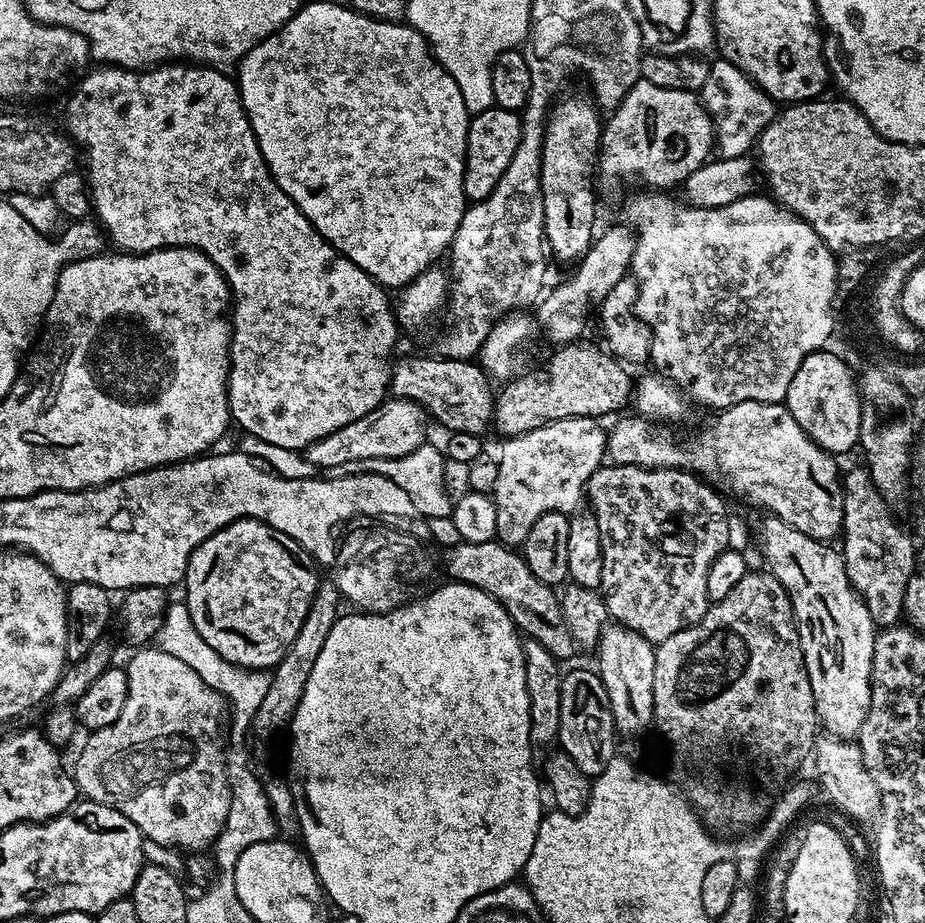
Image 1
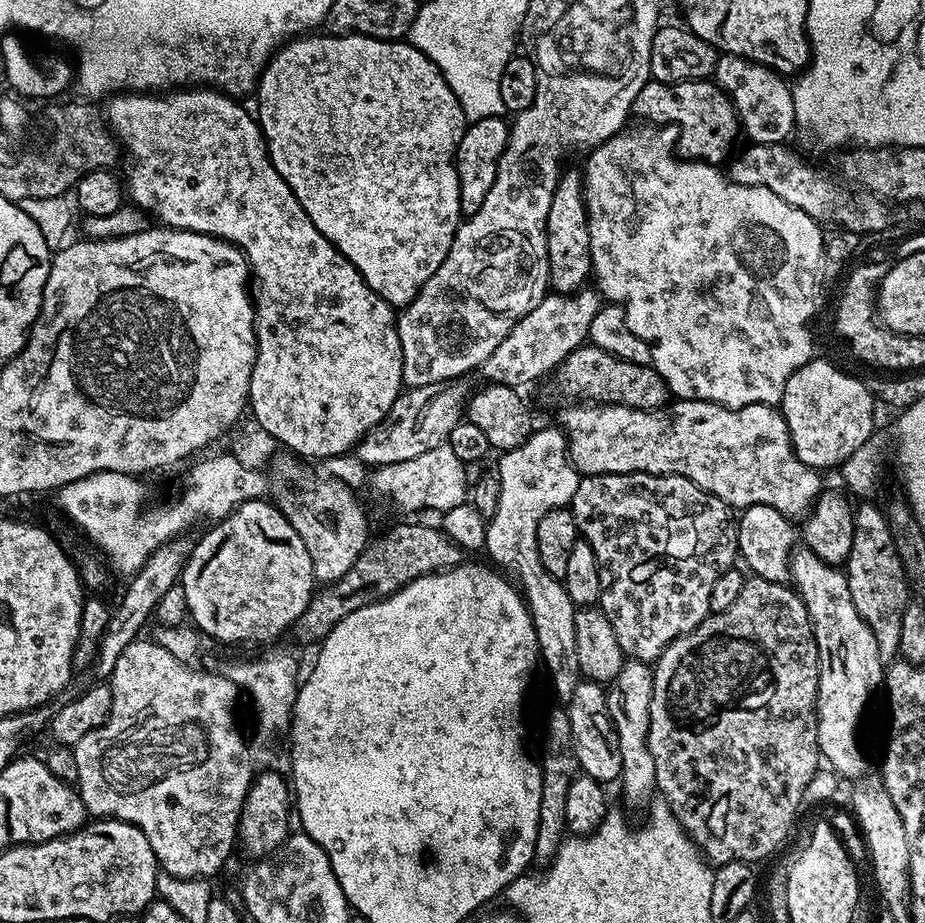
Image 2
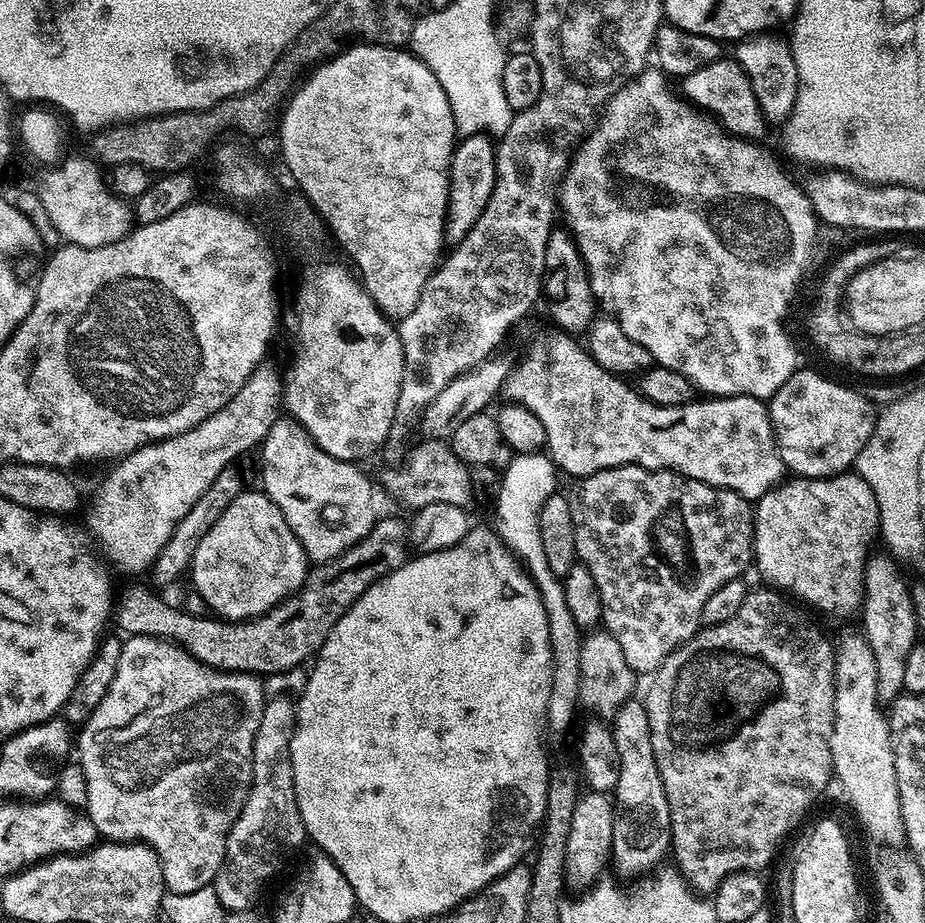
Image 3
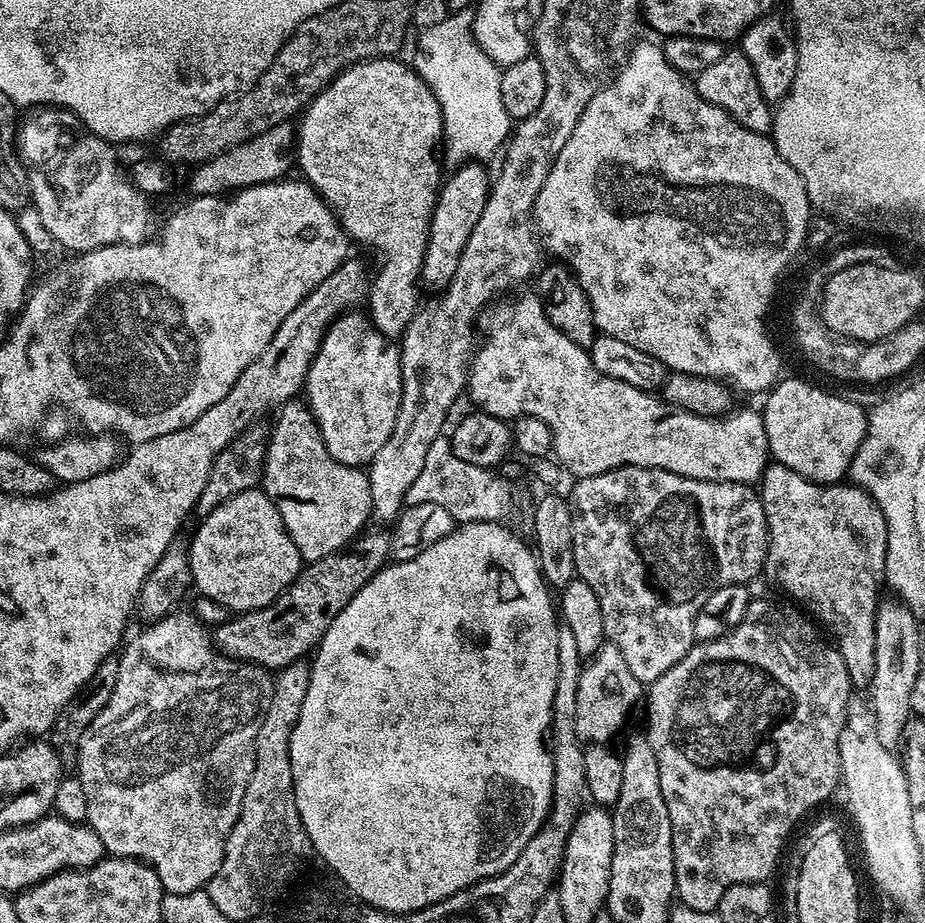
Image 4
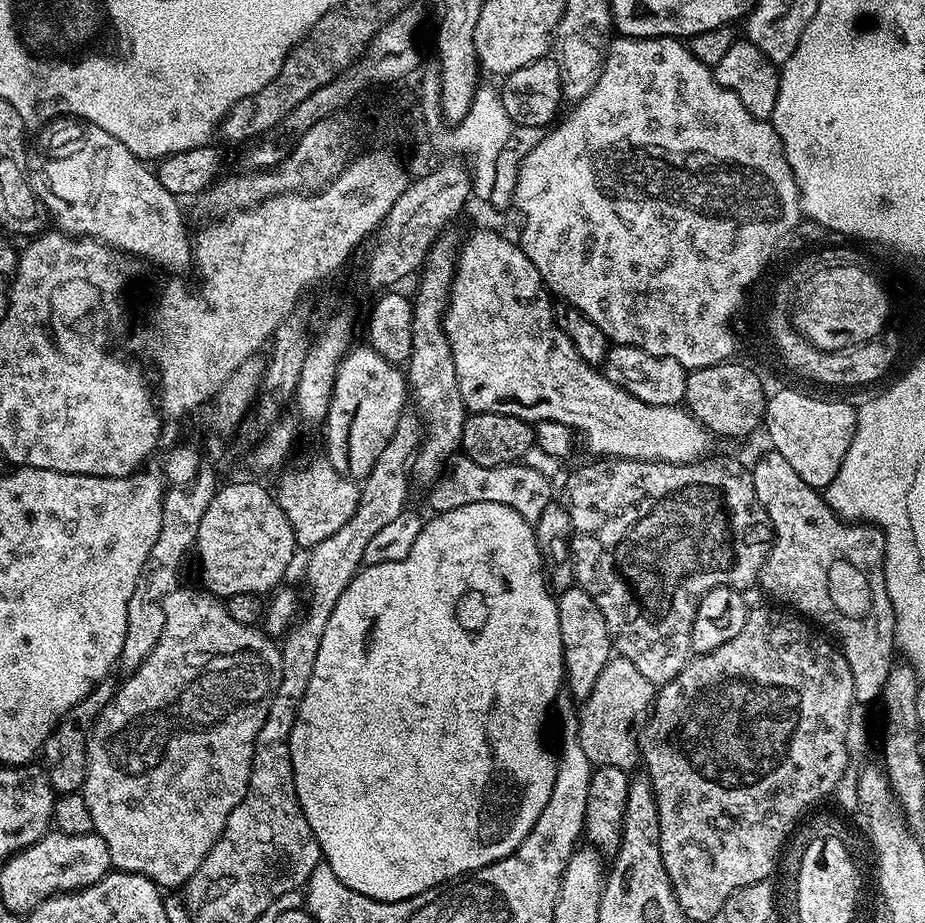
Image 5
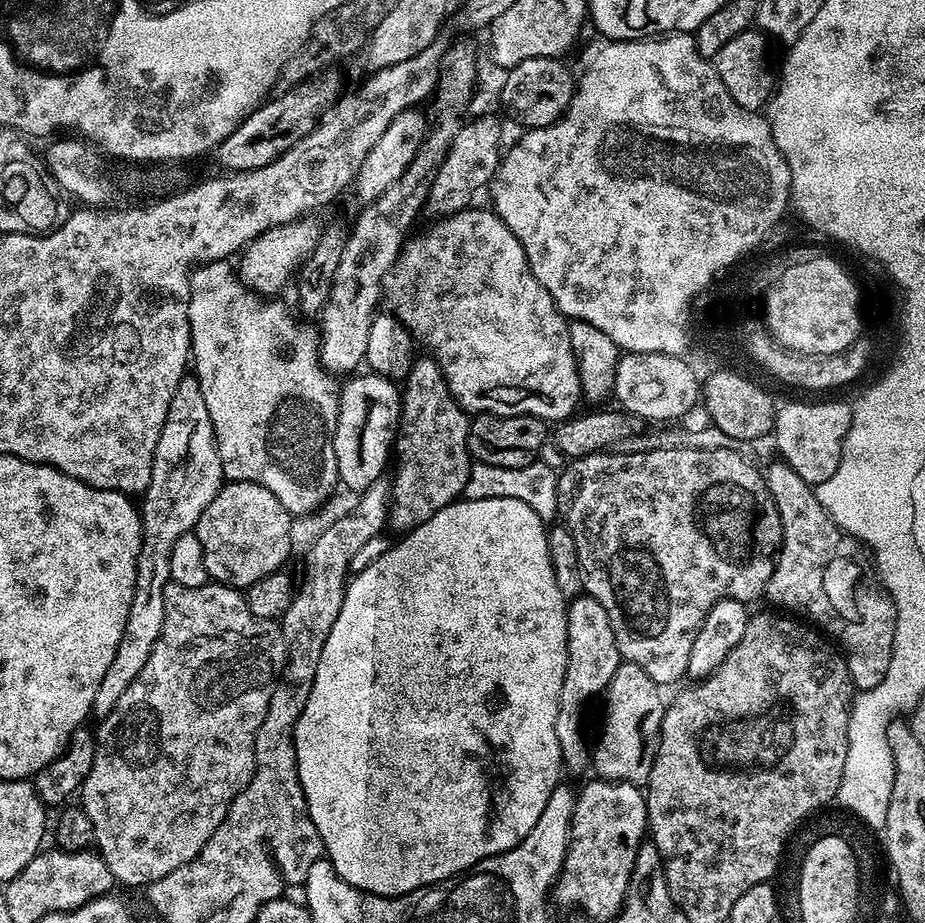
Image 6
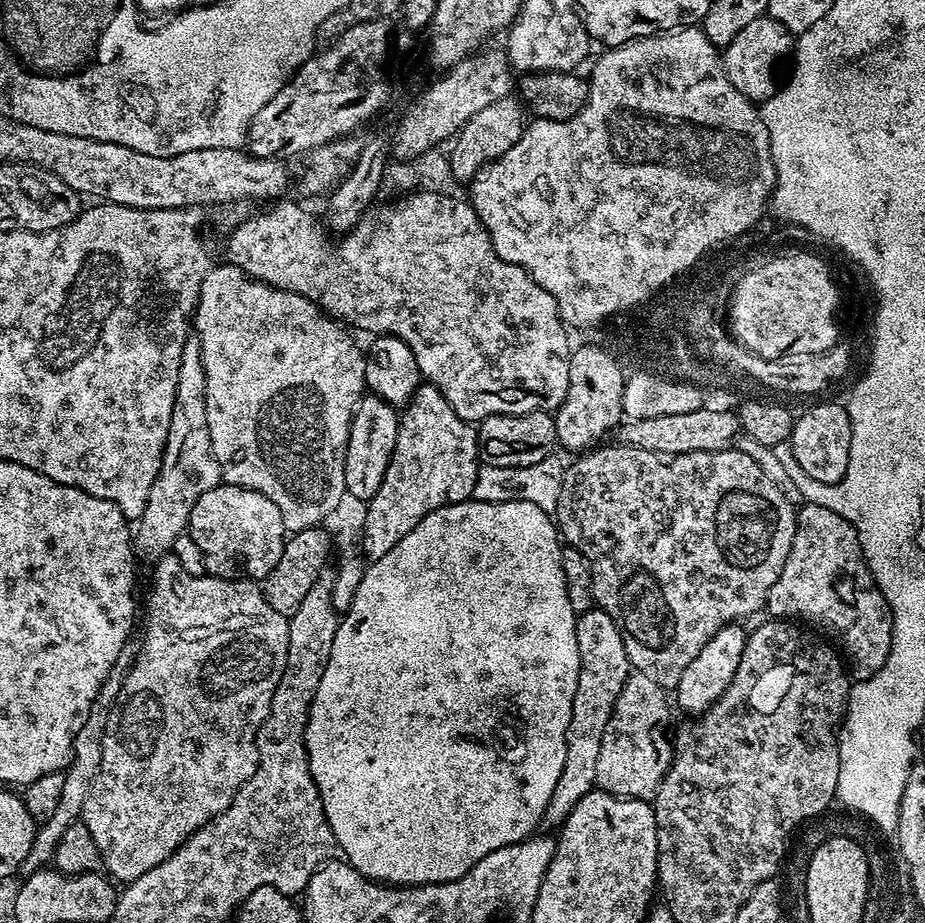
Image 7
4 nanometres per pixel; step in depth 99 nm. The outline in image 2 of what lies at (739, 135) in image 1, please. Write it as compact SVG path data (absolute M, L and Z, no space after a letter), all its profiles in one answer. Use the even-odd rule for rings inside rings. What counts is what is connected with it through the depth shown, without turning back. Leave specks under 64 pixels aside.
M721 55L716 61L715 83L732 99L745 137L753 144L783 144L796 128L792 84L773 68L741 56Z

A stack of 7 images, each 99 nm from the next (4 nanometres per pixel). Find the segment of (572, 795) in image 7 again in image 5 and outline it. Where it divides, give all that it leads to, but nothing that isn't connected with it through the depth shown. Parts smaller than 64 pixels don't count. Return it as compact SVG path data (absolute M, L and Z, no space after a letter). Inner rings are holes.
M579 586L559 593L556 600L558 610L558 626L562 630L562 650L564 651L564 678L567 691L577 702L583 702L594 690L594 682L598 682L598 674L602 674L602 666L614 655L612 635L606 626L606 618L602 618L602 610L598 610L598 602L586 594Z

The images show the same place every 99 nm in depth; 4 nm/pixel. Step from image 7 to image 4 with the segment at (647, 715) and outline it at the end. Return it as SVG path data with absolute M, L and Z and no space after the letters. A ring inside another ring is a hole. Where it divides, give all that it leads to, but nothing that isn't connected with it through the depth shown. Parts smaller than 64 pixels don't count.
M610 642L604 643L590 659L581 667L578 678L578 711L574 714L576 731L584 742L608 744L624 728L628 715L642 700L642 686L634 674L630 674L630 666L626 666L626 658L622 658L622 650Z

